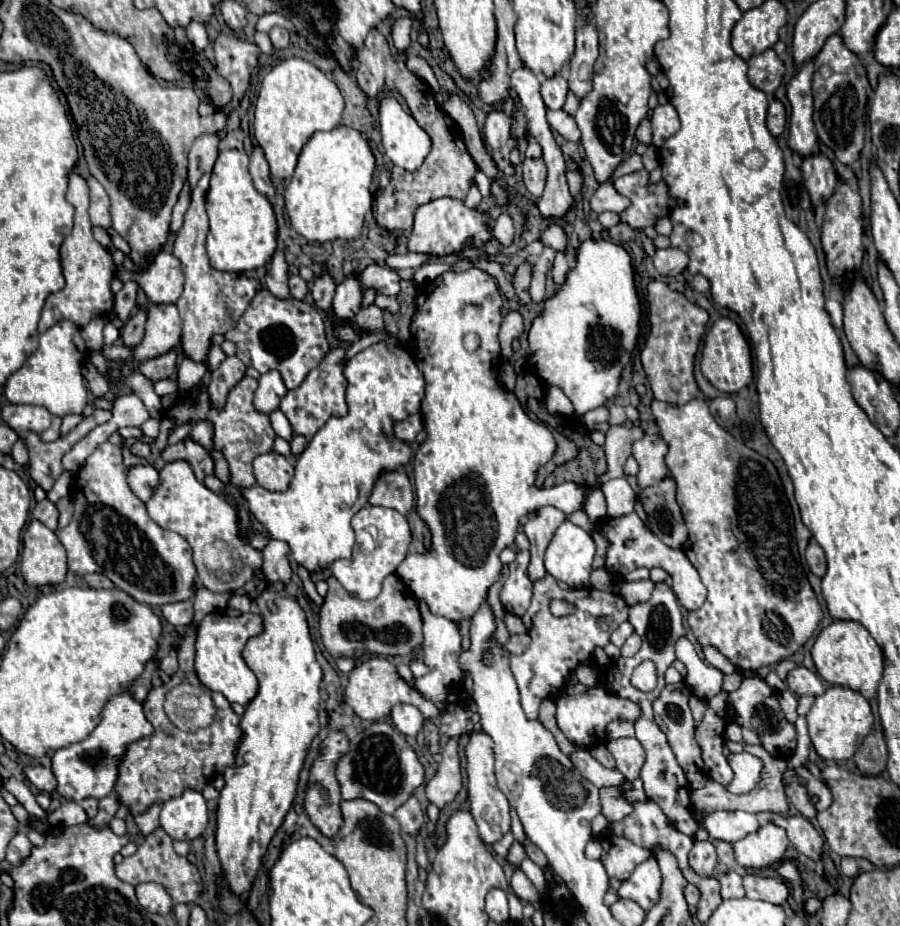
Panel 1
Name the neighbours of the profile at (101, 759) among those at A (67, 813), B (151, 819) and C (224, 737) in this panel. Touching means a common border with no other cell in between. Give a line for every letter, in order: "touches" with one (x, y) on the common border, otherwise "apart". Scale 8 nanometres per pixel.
A: touches (70, 799)
B: apart
C: touches (133, 742)

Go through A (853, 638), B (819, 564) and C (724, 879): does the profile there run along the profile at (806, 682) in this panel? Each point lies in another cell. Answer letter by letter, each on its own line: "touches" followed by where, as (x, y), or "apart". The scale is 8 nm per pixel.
A: touches (821, 679)
B: apart
C: apart

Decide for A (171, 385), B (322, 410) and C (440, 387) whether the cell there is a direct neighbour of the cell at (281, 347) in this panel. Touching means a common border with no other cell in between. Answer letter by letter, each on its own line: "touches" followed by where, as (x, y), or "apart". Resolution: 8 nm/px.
A: apart
B: touches (310, 370)
C: apart

